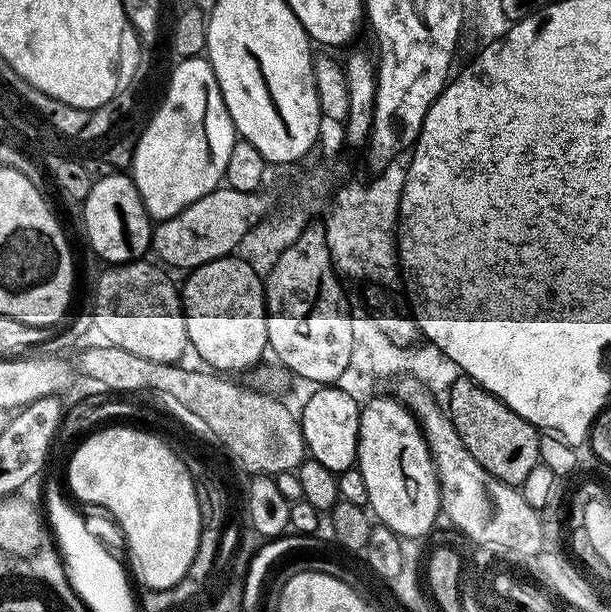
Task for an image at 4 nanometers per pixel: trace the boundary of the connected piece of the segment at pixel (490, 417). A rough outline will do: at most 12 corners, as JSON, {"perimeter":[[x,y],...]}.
{"perimeter":[[461,374],[446,411],[503,484],[541,463],[541,433]]}

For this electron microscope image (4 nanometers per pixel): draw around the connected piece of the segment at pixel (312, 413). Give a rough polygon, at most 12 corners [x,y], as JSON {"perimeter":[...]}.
{"perimeter":[[320,386],[298,412],[311,459],[356,464],[361,405]]}

